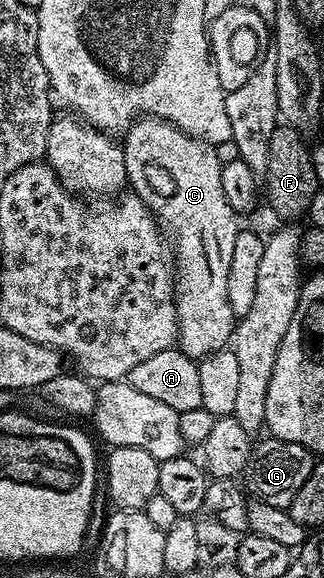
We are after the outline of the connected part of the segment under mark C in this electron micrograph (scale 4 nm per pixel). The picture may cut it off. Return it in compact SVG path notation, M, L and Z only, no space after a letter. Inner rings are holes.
M142 116L124 131L123 149L125 152L125 177L127 186L143 200L143 204L149 209L153 217L157 219L157 225L161 227L161 233L171 239L171 257L173 259L173 293L177 300L177 341L176 345L188 358L200 360L211 352L222 349L232 339L235 315L231 304L227 300L227 268L231 268L231 251L235 244L235 236L239 229L239 215L227 204L227 196L223 196L223 176L221 175L221 161L216 156L216 148L209 142L199 140L187 132L183 132L175 124L171 124L162 118Z

